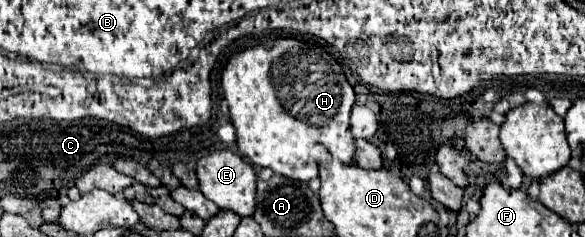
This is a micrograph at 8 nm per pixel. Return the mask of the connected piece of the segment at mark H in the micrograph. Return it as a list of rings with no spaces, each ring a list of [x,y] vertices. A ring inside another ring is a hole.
[[[280,38],[272,48],[242,50],[228,60],[222,72],[222,88],[230,104],[238,152],[250,164],[270,168],[292,180],[310,182],[318,178],[318,164],[310,158],[310,148],[316,144],[322,144],[346,164],[354,162],[356,144],[350,134],[350,110],[356,94],[340,64],[320,46]]]

